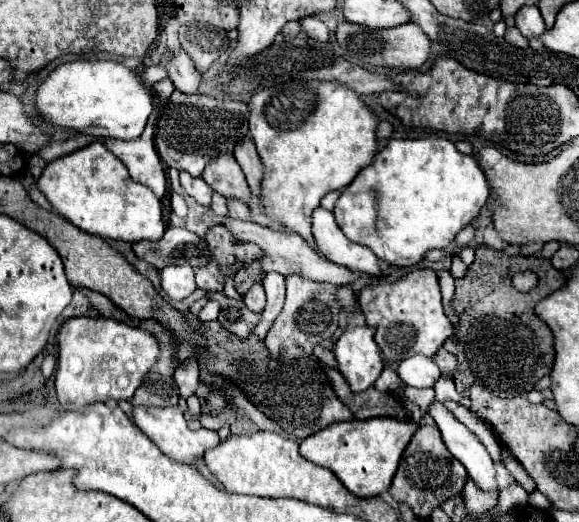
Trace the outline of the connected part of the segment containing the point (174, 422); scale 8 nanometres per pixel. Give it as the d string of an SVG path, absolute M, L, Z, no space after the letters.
M138 406L134 408L134 424L166 454L170 456L172 460L180 462L180 464L188 464L188 466L194 466L196 468L196 460L204 458L204 452L210 450L210 448L216 448L220 444L220 438L216 432L212 430L206 430L206 428L200 428L198 432L190 430L186 426L186 420L184 420L184 414L180 412L178 406L174 408L160 408L160 410L146 410L144 406Z

